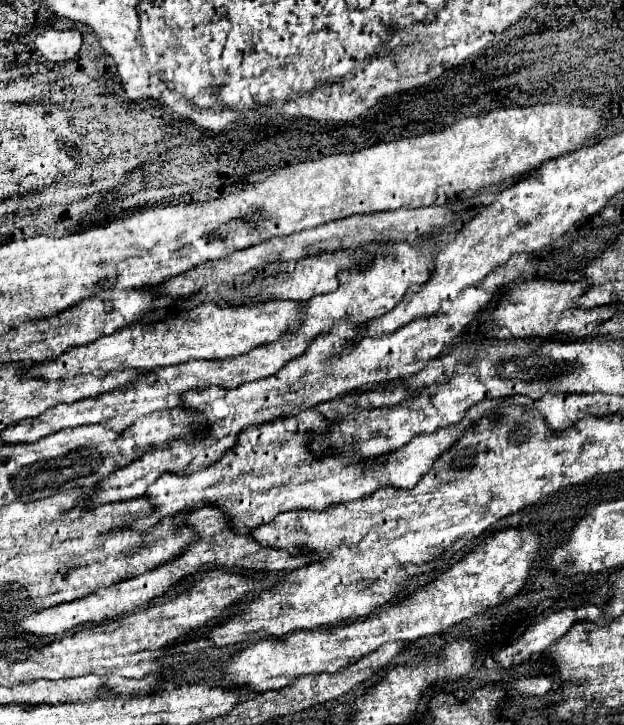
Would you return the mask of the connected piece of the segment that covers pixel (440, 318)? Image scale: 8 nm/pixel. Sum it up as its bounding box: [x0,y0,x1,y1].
[94,256,534,504]

